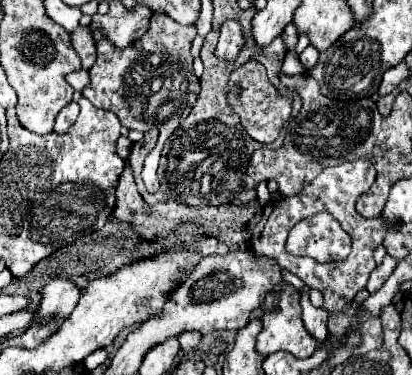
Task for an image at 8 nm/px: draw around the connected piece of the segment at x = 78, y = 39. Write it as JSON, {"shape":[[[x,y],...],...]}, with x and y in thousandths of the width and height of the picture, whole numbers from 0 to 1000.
{"shape":[[[192,69],[182,85],[172,85],[172,112],[177,112],[177,128],[187,133],[187,144],[197,149],[201,181],[216,187],[221,171],[231,165],[231,155],[235,155],[231,107],[226,107],[226,96],[221,96],[221,80]]]}

